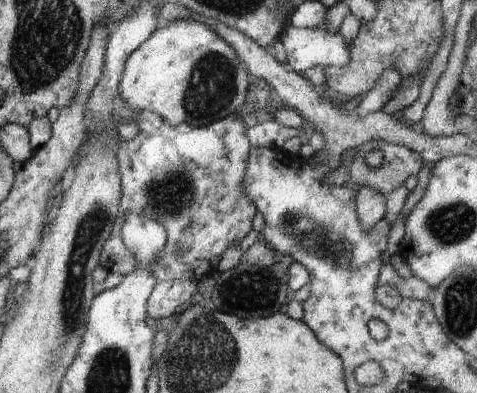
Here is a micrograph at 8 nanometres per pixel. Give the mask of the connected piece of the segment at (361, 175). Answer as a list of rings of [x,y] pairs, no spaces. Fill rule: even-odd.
[[[371,140],[355,149],[352,160],[350,160],[350,166],[348,166],[348,174],[352,178],[352,182],[348,183],[348,186],[352,190],[360,186],[370,186],[370,188],[376,188],[385,198],[393,190],[396,190],[398,186],[404,185],[409,176],[418,174],[420,168],[424,165],[421,154],[406,148],[404,145],[388,144],[388,142],[382,142],[382,140]],[[370,150],[380,150],[383,154],[384,160],[382,160],[382,164],[378,168],[369,168],[368,164],[366,164],[366,154]]]

